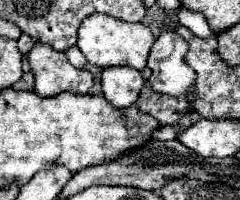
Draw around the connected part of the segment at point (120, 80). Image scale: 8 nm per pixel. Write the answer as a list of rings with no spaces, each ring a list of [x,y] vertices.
[[[105,67],[101,73],[101,89],[105,99],[115,107],[129,107],[137,101],[145,81],[133,67]]]

